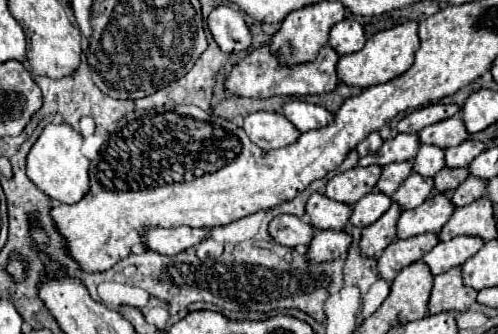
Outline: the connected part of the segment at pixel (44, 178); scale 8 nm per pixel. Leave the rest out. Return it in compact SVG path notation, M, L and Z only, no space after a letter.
M47 124L27 156L27 176L37 188L63 204L75 204L89 192L89 158L81 152L83 136L69 124Z

